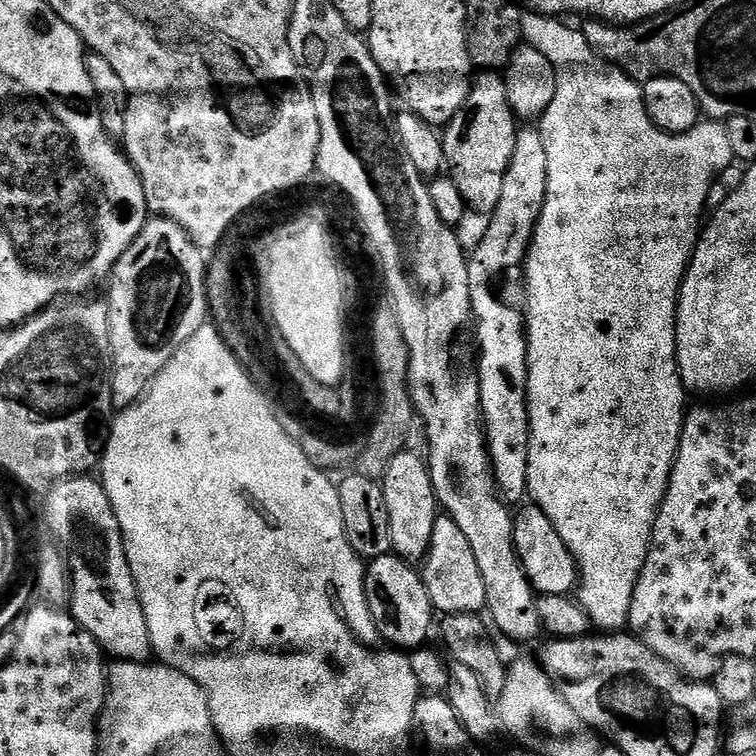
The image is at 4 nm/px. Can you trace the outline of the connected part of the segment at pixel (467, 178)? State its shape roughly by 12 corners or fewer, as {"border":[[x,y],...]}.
{"border":[[496,70],[473,75],[443,129],[447,175],[491,214],[518,118]]}

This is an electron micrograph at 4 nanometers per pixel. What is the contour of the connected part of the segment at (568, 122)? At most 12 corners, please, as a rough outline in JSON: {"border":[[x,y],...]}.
{"border":[[579,27],[522,273],[528,491],[628,628],[686,415],[711,118]]}

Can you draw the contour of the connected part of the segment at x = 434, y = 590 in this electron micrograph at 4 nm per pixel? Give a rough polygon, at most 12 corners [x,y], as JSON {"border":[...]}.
{"border":[[437,515],[422,575],[437,613],[479,613],[466,534]]}

